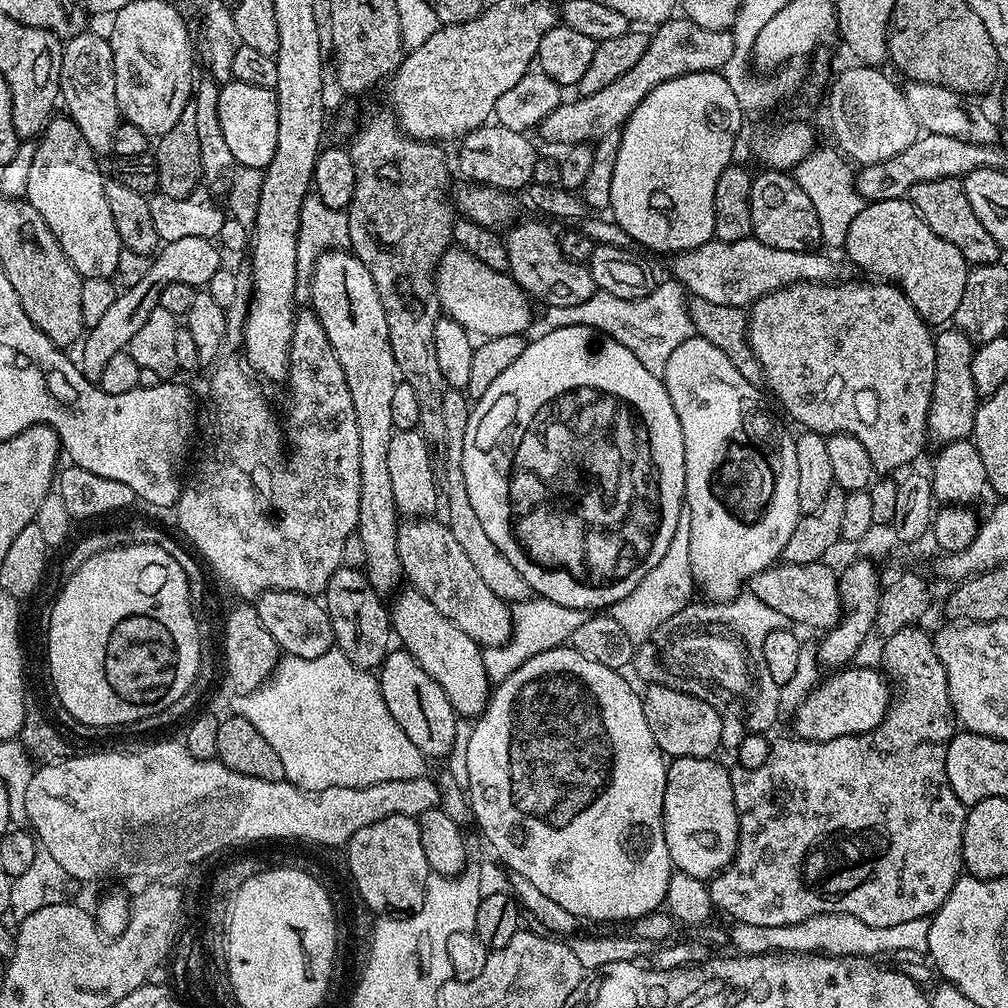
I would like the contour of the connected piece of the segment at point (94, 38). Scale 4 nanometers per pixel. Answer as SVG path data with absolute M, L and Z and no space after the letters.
M86 30L65 41L58 63L60 82L58 90L66 104L67 115L82 130L82 136L97 155L107 155L113 144L113 134L122 123L117 100L117 82L114 74L114 60L111 41L104 35Z

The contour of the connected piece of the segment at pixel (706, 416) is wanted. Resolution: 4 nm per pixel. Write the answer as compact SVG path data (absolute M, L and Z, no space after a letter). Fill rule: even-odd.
M695 334L682 342L674 354L670 354L670 362L666 362L662 379L670 394L674 414L678 414L678 422L682 426L686 466L684 502L686 523L690 526L692 579L695 587L709 596L709 601L735 600L753 576L764 568L773 567L783 557L786 542L790 542L790 534L794 534L794 526L802 515L798 506L798 476L780 476L780 484L772 484L772 472L760 464L760 456L756 456L756 452L744 452L744 456L748 456L748 476L744 476L744 488L712 488L716 480L724 480L724 472L736 472L736 468L728 468L728 464L724 464L724 456L732 456L736 428L740 428L740 396L748 392L750 382L738 374L734 362L730 362L718 346L710 346L710 342Z

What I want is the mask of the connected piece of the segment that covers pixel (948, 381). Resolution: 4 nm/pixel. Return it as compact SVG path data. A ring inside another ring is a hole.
M955 326L941 327L935 333L934 339L936 341L934 394L930 398L926 436L929 441L937 440L937 445L943 446L969 439L976 426L978 397L974 390L974 378L970 375L974 340Z

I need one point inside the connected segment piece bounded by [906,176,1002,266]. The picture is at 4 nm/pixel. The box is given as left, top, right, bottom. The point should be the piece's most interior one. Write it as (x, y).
(942, 203)

